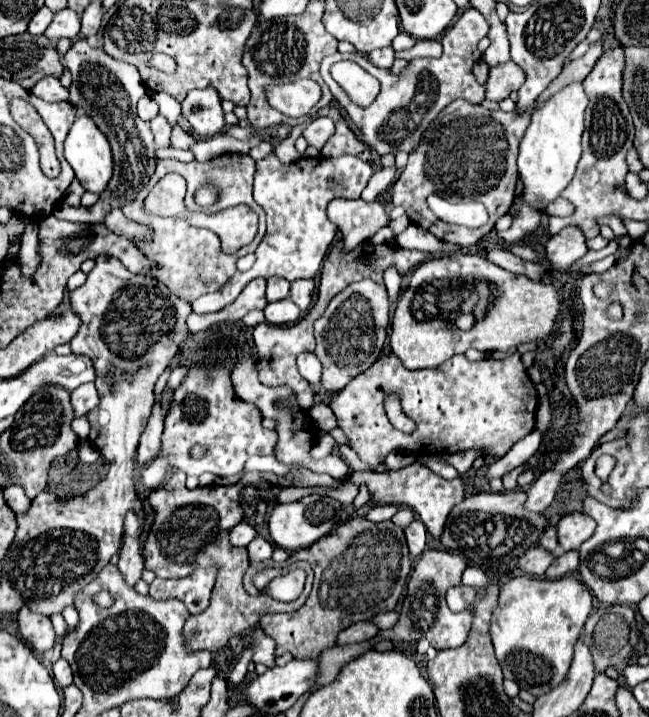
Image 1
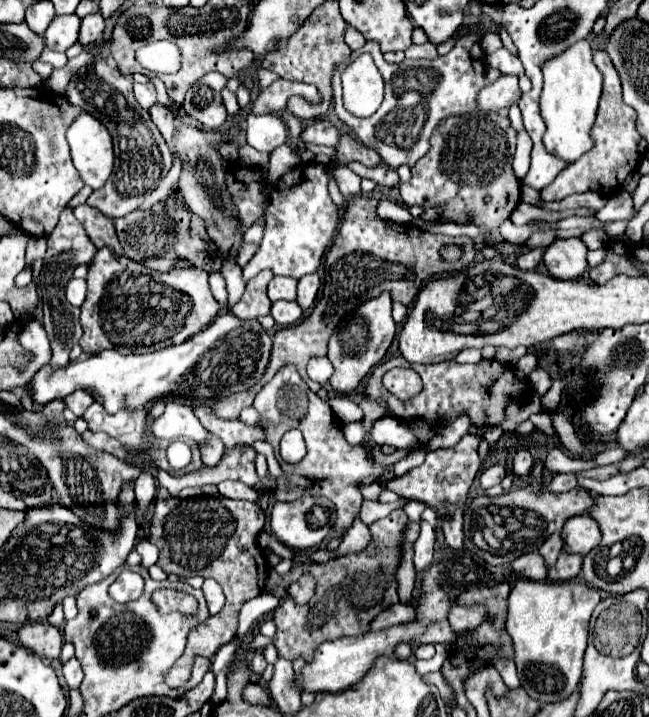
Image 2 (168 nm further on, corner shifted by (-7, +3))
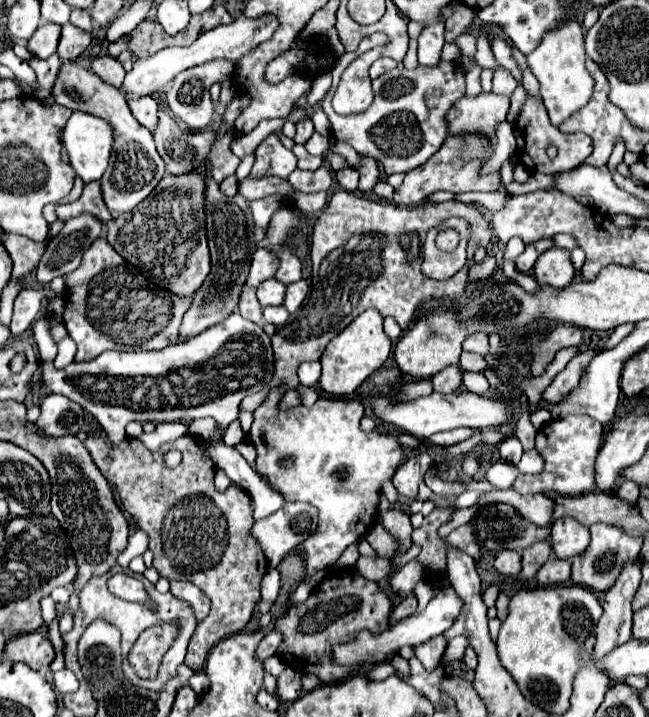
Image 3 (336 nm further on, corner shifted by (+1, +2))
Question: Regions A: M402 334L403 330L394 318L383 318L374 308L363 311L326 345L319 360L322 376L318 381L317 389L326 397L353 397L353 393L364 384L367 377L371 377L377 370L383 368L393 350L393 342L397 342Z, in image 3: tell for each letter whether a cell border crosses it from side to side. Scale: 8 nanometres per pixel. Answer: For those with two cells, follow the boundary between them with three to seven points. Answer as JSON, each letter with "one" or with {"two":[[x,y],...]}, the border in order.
{"A":{"two":[[383,318],[383,331],[392,342]]}}

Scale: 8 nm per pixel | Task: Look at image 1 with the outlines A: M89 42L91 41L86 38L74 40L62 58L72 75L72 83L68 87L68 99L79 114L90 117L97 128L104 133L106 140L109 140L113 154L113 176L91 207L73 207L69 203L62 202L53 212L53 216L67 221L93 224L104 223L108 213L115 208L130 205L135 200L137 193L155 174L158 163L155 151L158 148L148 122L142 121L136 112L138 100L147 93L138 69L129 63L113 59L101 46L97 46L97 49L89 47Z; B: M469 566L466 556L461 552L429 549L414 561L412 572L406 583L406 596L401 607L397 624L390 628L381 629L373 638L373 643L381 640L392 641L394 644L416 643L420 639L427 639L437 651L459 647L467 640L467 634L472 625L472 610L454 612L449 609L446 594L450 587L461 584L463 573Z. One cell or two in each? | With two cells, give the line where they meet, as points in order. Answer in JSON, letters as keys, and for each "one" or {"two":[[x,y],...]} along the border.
{"A":"one","B":"one"}

